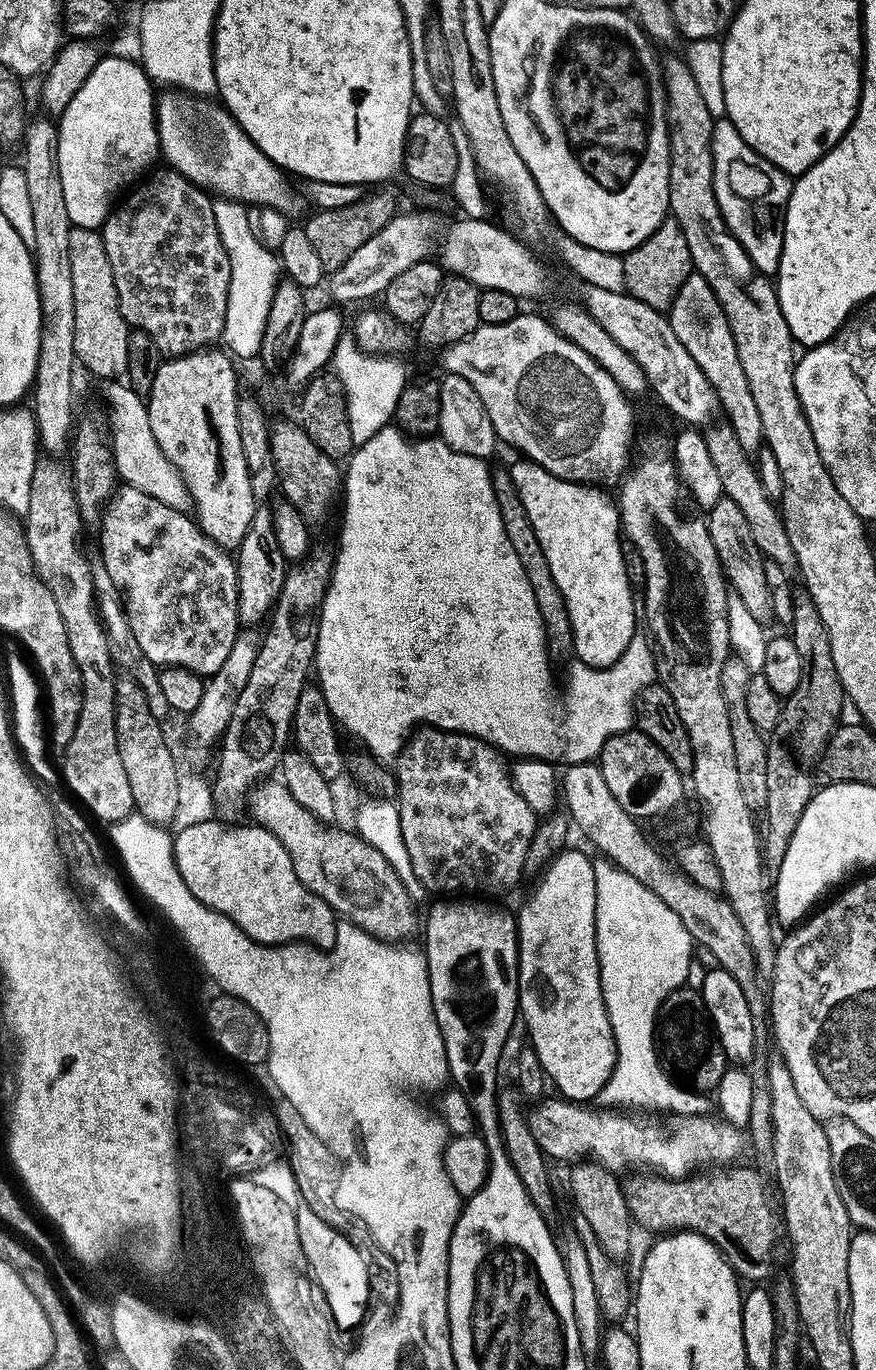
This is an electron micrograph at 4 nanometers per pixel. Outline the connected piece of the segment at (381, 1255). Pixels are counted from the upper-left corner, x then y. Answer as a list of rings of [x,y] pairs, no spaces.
[[[320,1212],[318,1218],[326,1222],[338,1234],[342,1234],[362,1254],[362,1258],[368,1263],[368,1298],[369,1309],[364,1314],[362,1325],[362,1339],[376,1340],[388,1332],[393,1332],[400,1320],[400,1312],[404,1308],[404,1283],[400,1281],[400,1260],[376,1240],[376,1232],[372,1232],[372,1224],[360,1216],[360,1212]]]

